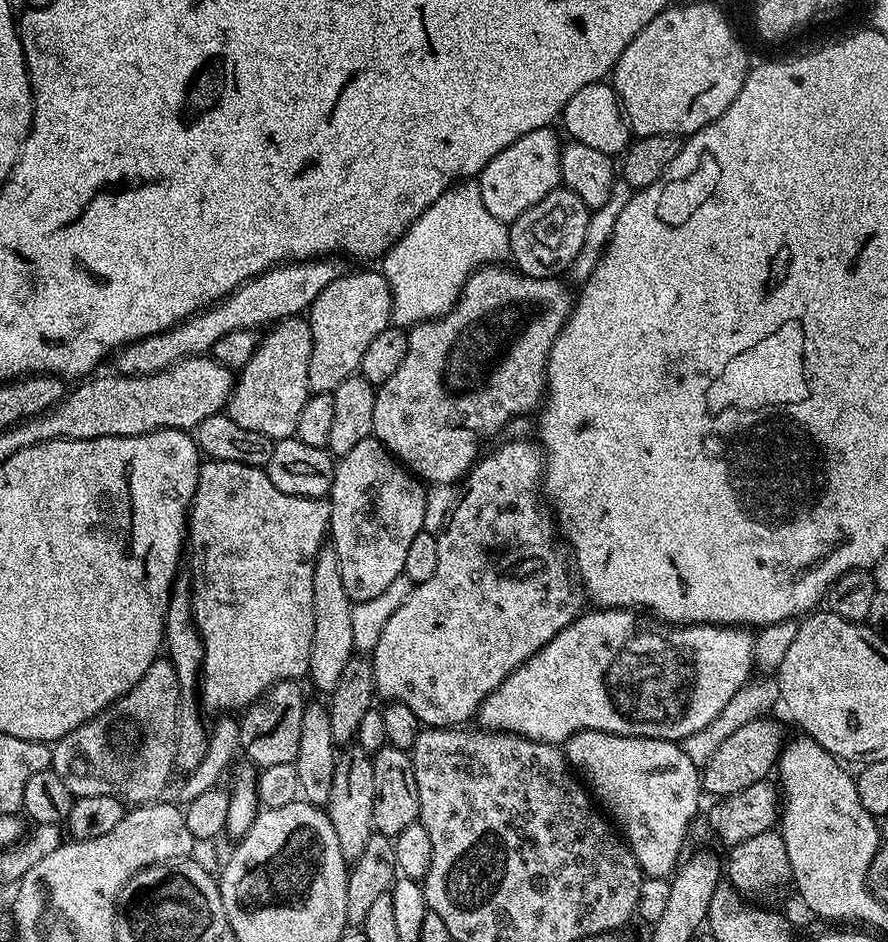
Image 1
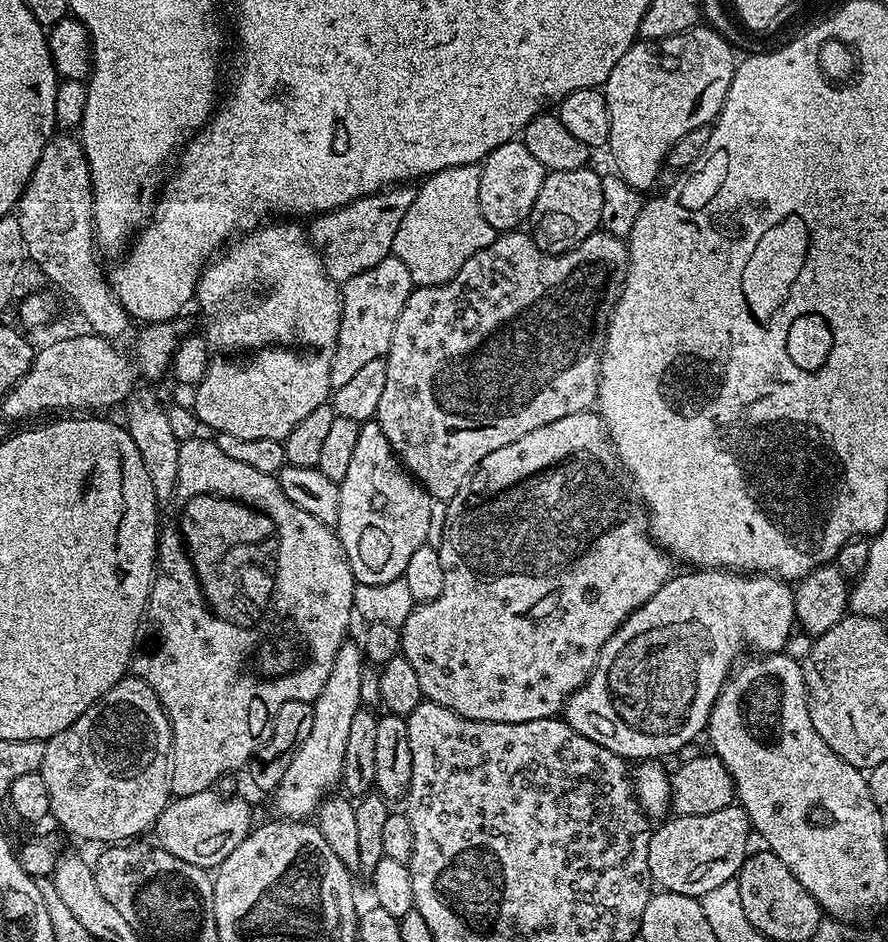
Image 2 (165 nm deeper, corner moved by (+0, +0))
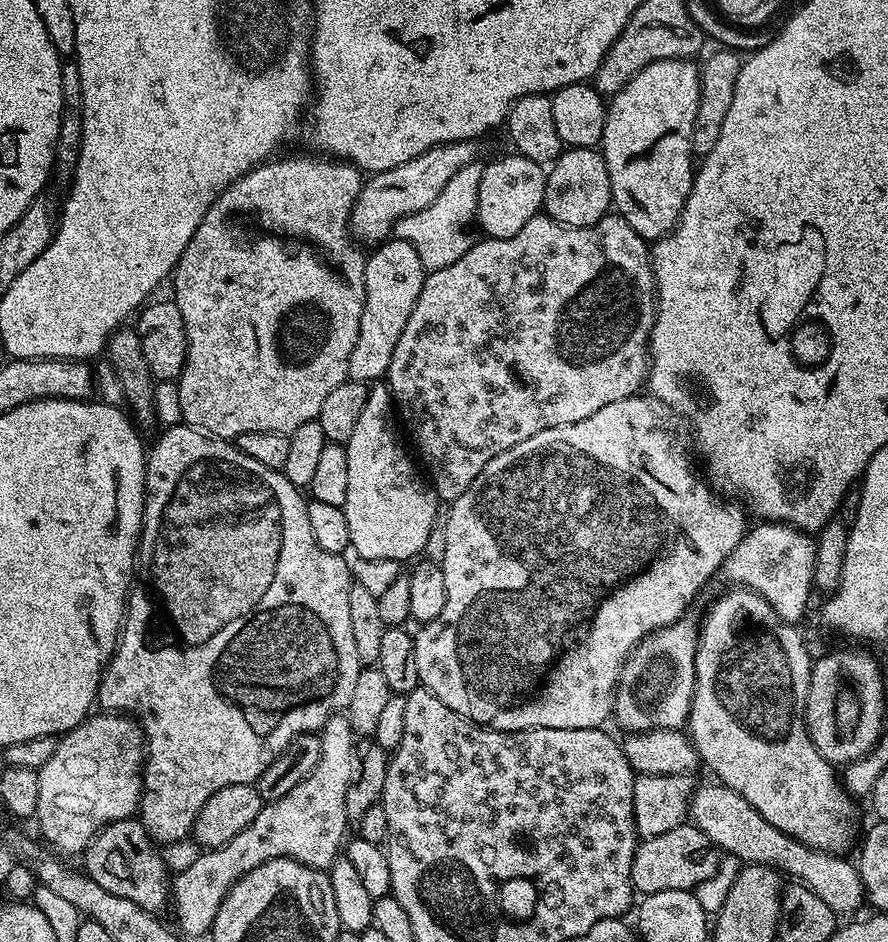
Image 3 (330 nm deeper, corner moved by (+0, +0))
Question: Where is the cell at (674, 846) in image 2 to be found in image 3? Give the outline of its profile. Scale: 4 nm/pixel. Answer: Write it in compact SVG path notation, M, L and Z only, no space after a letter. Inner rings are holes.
M685 822L674 830L666 830L666 834L650 836L639 841L636 849L636 857L632 863L632 887L637 893L647 894L649 892L661 892L671 888L695 889L697 884L703 880L709 880L720 866L722 853L701 828Z

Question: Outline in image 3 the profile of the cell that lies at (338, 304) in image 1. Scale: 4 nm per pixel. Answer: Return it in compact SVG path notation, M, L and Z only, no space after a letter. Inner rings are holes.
M389 238L373 247L371 252L364 262L364 305L358 342L354 342L348 363L348 379L361 382L376 382L372 380L387 377L390 358L394 358L394 346L398 346L406 322L410 322L414 302L418 302L418 294L422 294L426 275L422 258L418 258L418 250L414 250L410 242Z

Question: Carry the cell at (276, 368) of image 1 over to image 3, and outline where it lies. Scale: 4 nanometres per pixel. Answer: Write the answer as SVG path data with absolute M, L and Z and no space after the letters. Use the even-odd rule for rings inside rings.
M315 155L296 156L293 160L273 159L271 162L265 162L253 168L247 176L240 177L210 206L194 238L190 238L182 258L176 263L176 270L170 284L176 287L174 303L182 314L182 322L188 339L186 362L178 377L178 402L182 402L183 423L199 428L201 432L209 436L235 438L247 432L290 434L298 426L302 426L302 422L317 419L322 410L322 402L326 402L330 390L334 390L348 379L348 363L350 354L354 350L354 342L358 342L358 330L364 305L366 256L365 253L359 252L361 249L357 247L350 235L352 207L356 205L356 199L362 187L362 173L356 165L339 158Z

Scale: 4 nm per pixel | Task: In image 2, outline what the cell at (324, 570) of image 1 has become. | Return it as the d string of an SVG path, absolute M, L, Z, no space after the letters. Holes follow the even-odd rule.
M352 638L345 639L338 654L334 654L334 666L330 666L330 676L326 678L326 686L322 686L322 694L318 694L312 704L314 726L310 726L306 742L302 742L299 750L292 755L286 774L282 774L282 782L274 790L277 817L289 820L311 817L319 808L321 800L335 789L332 787L341 783L342 758L346 758L350 722L362 707L360 695L362 670L365 666L361 645L357 641L355 644Z

